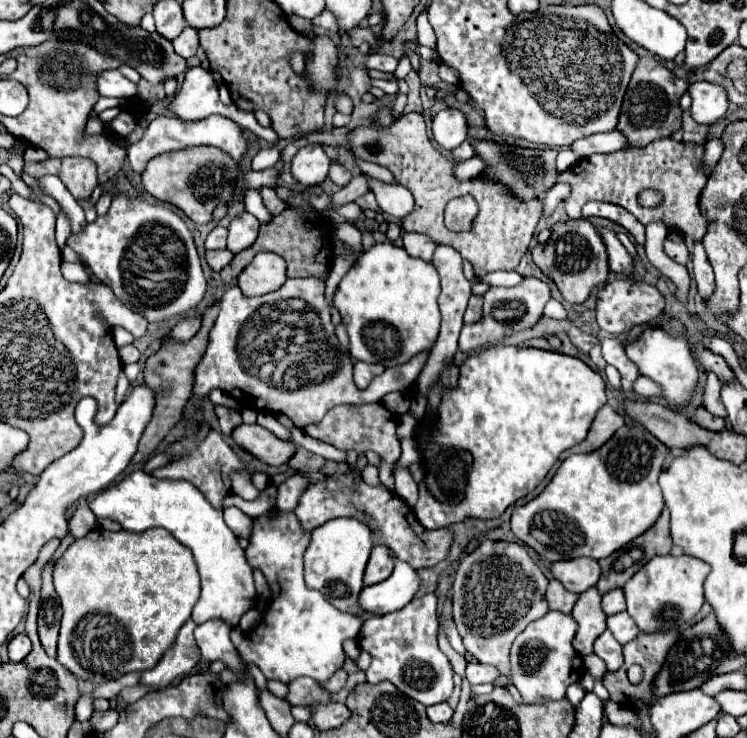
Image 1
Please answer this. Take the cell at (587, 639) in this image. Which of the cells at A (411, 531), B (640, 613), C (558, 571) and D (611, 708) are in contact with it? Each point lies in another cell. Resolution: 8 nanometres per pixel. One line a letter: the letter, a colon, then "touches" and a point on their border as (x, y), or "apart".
A: apart
B: apart
C: touches (586, 589)
D: apart

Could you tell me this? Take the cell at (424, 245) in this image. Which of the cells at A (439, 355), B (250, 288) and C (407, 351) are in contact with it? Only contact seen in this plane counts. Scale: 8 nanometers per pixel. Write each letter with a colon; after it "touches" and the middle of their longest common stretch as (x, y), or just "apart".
A: touches (433, 253)
B: apart
C: touches (415, 256)

